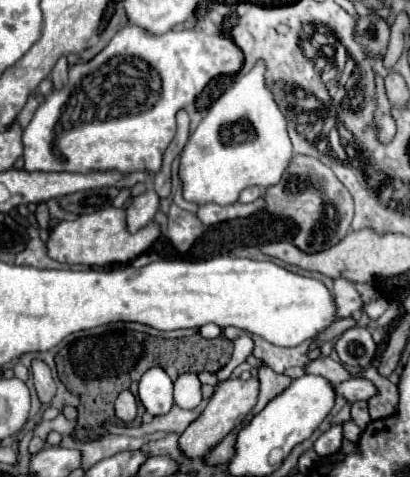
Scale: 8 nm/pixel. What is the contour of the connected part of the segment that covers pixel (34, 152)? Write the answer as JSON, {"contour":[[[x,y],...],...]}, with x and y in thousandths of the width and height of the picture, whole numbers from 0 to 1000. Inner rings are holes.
{"contour":[[[307,55],[298,59],[273,84],[268,92],[220,130],[210,134],[185,134],[171,143],[166,151],[166,176],[151,189],[132,189],[127,197],[112,201],[107,218],[93,222],[83,247],[73,252],[73,260],[59,268],[54,277],[54,298],[59,298],[59,356],[63,361],[229,361],[229,356],[293,356],[293,361],[337,361],[337,356],[361,356],[371,365],[380,365],[395,348],[395,319],[405,314],[405,306],[420,298],[424,281],[429,281],[429,239],[434,231],[454,226],[478,210],[478,201],[502,184],[502,176],[527,164],[527,159],[571,159],[585,151],[595,134],[590,122],[590,105],[546,71],[502,71],[493,63],[415,63],[405,71],[356,71],[356,63],[346,63],[341,55]]]}

